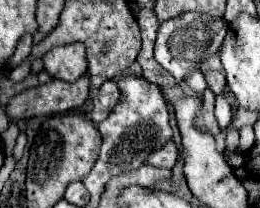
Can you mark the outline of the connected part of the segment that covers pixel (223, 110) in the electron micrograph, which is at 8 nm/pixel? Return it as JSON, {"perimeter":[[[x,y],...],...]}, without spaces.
{"perimeter":[[[215,95],[215,110],[214,114],[217,118],[221,131],[225,130],[228,124],[231,122],[231,106],[228,100],[219,95]]]}

